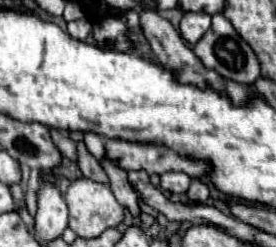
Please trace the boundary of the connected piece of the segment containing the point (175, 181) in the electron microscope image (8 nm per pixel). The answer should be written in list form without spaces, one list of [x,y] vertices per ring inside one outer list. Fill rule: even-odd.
[[[167,171],[161,175],[161,187],[169,193],[187,193],[189,183],[191,183],[191,177],[187,177],[187,173]]]

